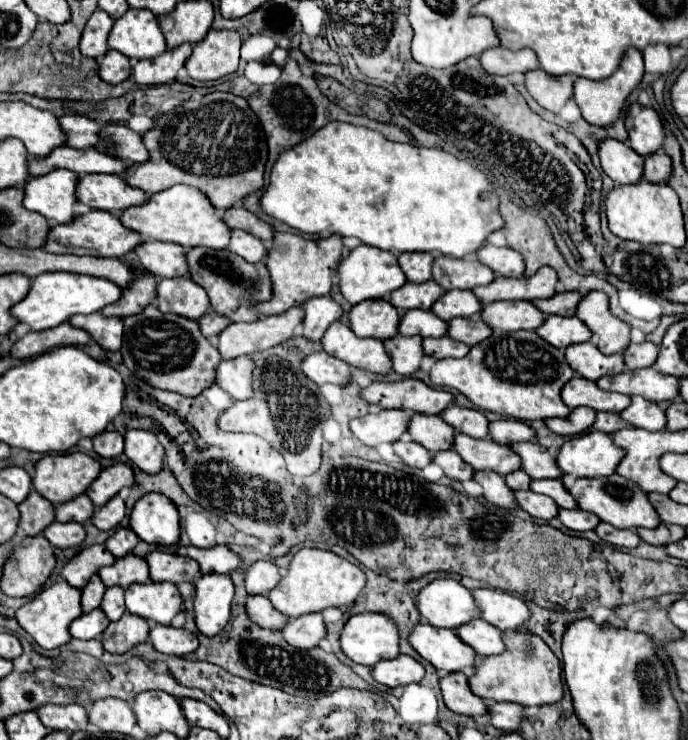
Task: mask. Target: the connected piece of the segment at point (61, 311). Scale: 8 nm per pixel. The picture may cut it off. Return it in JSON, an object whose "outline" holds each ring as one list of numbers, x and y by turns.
{"outline":[[48,272,32,278,32,288,28,296,12,308,12,314,26,322,32,330,48,330,68,322,74,314,92,314,100,312,104,306,118,302,122,288,106,278,86,276,86,274,68,274,68,272]]}

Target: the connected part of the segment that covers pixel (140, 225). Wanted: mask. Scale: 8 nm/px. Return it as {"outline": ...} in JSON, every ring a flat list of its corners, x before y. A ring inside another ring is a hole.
{"outline":[[172,186,160,194,154,194,148,204,138,208,128,208,122,212,120,220,124,226,142,234,146,240,174,242,184,248,204,246,206,248,226,248,230,240,230,228,222,220,222,212,216,210,204,192,192,186]]}

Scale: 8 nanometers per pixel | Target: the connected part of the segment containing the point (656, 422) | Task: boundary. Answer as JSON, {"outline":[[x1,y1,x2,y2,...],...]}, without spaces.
{"outline":[[632,396,632,404,624,412,620,412,620,416,636,428,644,428,652,432,666,428,664,410,656,402,650,402,642,396]]}

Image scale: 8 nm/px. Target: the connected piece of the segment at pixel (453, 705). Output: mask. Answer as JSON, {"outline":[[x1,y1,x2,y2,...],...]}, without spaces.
{"outline":[[452,672,440,678,440,690,448,710,464,716,488,716,484,700,472,694,468,678,462,672]]}

